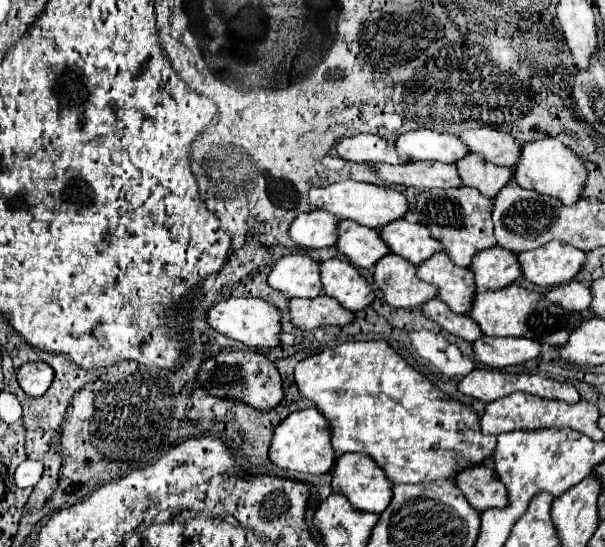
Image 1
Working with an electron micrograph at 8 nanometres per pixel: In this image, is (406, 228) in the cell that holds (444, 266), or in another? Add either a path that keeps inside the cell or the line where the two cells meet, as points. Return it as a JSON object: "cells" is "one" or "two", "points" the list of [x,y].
{"cells":"two","points":[[417,265],[420,265],[420,263],[426,261],[426,259],[431,259],[436,253],[444,252]]}

